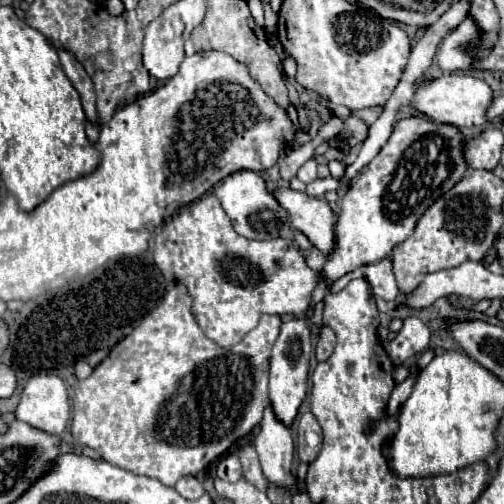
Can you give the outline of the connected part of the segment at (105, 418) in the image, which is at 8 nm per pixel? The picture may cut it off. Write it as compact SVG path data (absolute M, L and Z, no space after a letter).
M176 284L166 296L164 300L141 320L131 334L128 334L124 340L120 340L110 354L106 356L106 360L102 360L90 378L80 380L76 384L76 392L74 392L74 418L72 418L72 436L76 438L78 444L88 446L92 450L96 450L102 460L106 460L112 466L124 468L128 472L134 474L142 474L142 476L152 476L158 478L162 484L166 486L174 486L182 476L196 476L200 470L204 470L212 460L216 460L218 456L222 456L228 448L232 448L232 444L236 444L238 440L242 440L244 436L248 436L262 420L262 412L268 404L268 362L270 362L270 350L280 334L280 316L262 316L260 324L250 330L244 340L240 340L236 346L230 348L222 348L216 342L212 342L210 338L204 336L204 332L198 328L194 316L190 314L190 294L186 292L186 288L182 288L182 284Z

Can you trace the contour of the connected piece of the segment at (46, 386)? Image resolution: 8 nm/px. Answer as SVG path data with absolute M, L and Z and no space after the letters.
M32 376L16 408L16 418L50 434L62 434L70 420L70 404L64 382L58 376Z

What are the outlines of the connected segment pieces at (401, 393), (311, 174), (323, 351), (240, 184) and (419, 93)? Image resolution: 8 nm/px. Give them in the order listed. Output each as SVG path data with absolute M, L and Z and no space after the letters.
M412 366L410 370L412 370L412 376L410 376L406 382L398 384L398 386L392 390L392 394L390 394L390 400L388 400L388 404L386 404L386 412L388 412L388 414L396 412L396 410L400 408L400 404L402 404L402 402L406 402L406 398L410 396L412 386L414 386L414 380L416 380L416 376L418 376L416 366Z
M308 160L300 170L298 170L298 178L304 182L304 184L310 184L316 180L316 162L314 160Z
M322 326L320 340L316 344L316 358L318 358L318 362L326 362L332 356L334 346L336 346L336 334L332 332L332 328Z
M242 170L242 172L230 174L228 178L224 178L222 182L214 185L214 190L209 192L218 196L224 212L228 214L228 218L234 226L234 230L244 238L252 238L252 240L278 238L278 232L280 232L282 224L288 220L286 210L274 200L272 192L266 188L266 182L256 172Z
M442 74L440 78L434 78L428 86L416 88L412 98L412 108L418 114L438 124L452 124L458 128L476 128L484 124L484 114L492 98L494 96L490 86L480 78L474 78L470 74Z

